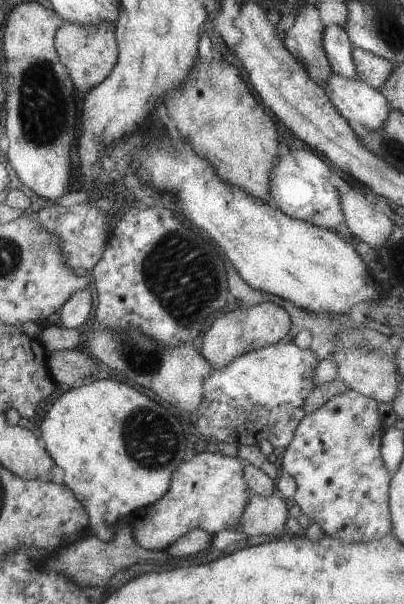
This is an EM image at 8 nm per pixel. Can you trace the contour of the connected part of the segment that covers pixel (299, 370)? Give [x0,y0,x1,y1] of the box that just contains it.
[190,341,318,448]

